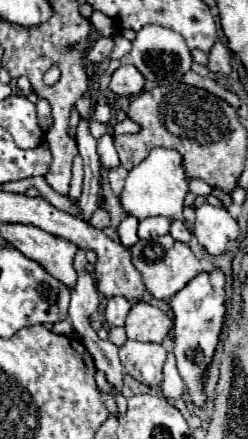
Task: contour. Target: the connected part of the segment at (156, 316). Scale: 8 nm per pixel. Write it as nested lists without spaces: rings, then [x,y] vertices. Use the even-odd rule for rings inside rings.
[[[137,303],[127,315],[125,331],[127,339],[161,343],[171,331],[171,319],[159,307],[153,307],[149,303]]]

